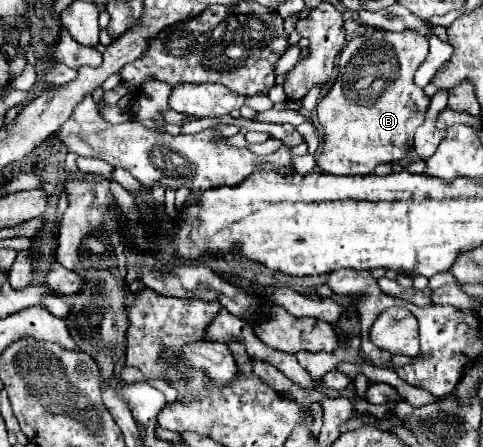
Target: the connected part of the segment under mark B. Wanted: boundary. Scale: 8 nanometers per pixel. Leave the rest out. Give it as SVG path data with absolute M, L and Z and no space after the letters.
M375 32L347 42L339 56L339 74L331 90L317 104L317 120L323 126L323 148L317 156L317 168L323 174L371 174L381 162L397 162L413 148L413 134L423 124L429 108L429 96L413 82L415 70L429 54L425 36L405 32Z

